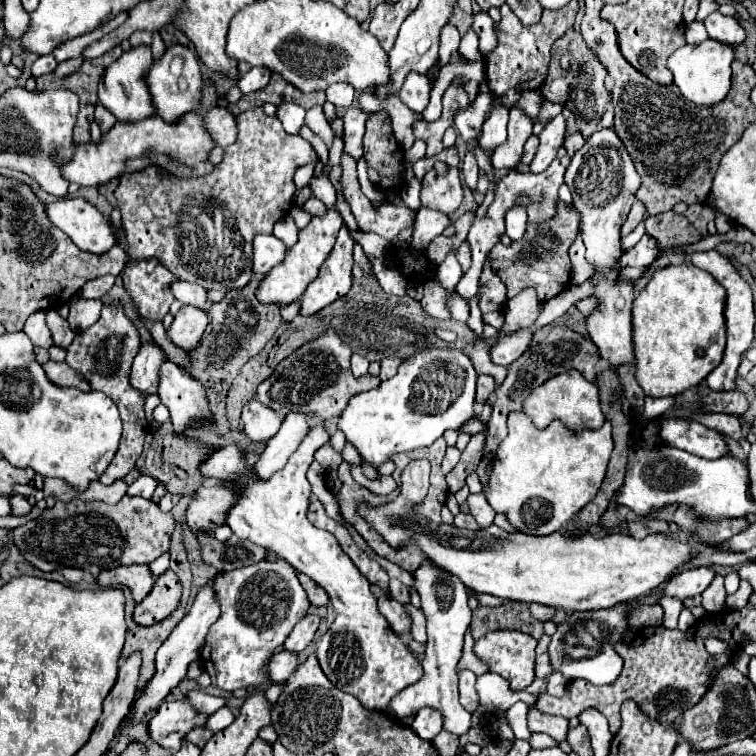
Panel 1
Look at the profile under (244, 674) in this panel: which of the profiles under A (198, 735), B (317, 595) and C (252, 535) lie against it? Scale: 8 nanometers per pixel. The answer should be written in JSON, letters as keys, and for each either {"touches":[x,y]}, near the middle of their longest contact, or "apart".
{"A":"apart","B":{"touches":[304,589]},"C":{"touches":[289,564]}}

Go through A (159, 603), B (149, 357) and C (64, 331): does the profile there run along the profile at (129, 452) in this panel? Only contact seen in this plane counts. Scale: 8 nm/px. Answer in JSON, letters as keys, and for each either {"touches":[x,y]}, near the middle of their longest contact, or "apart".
{"A":"apart","B":{"touches":[130,372]},"C":{"touches":[71,341]}}

